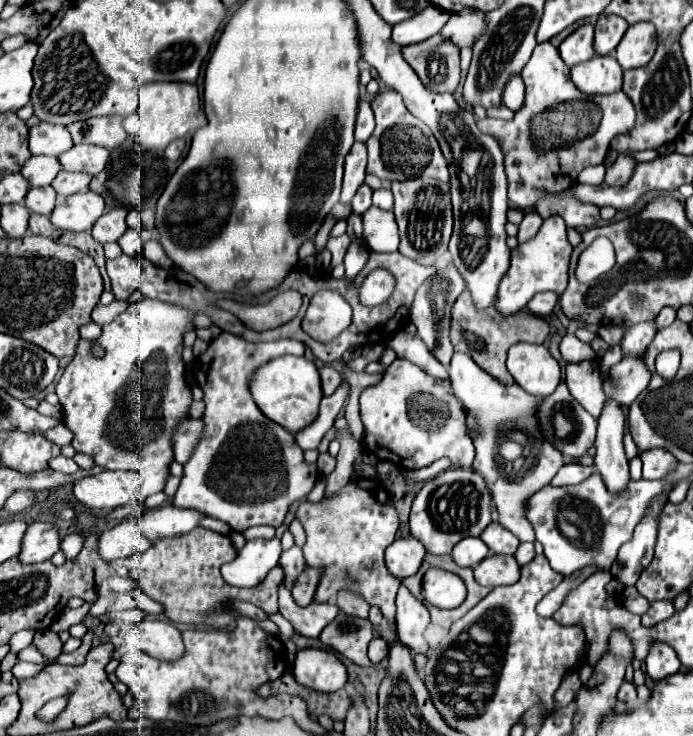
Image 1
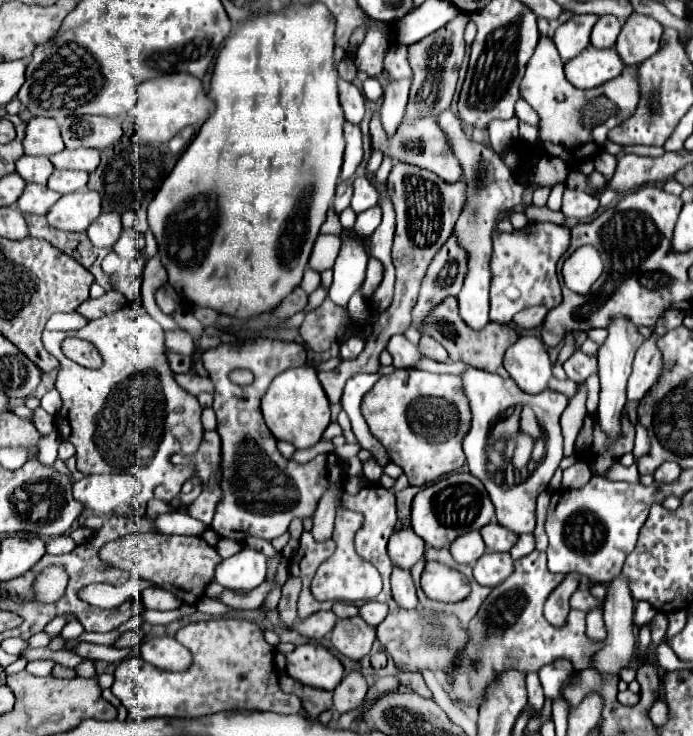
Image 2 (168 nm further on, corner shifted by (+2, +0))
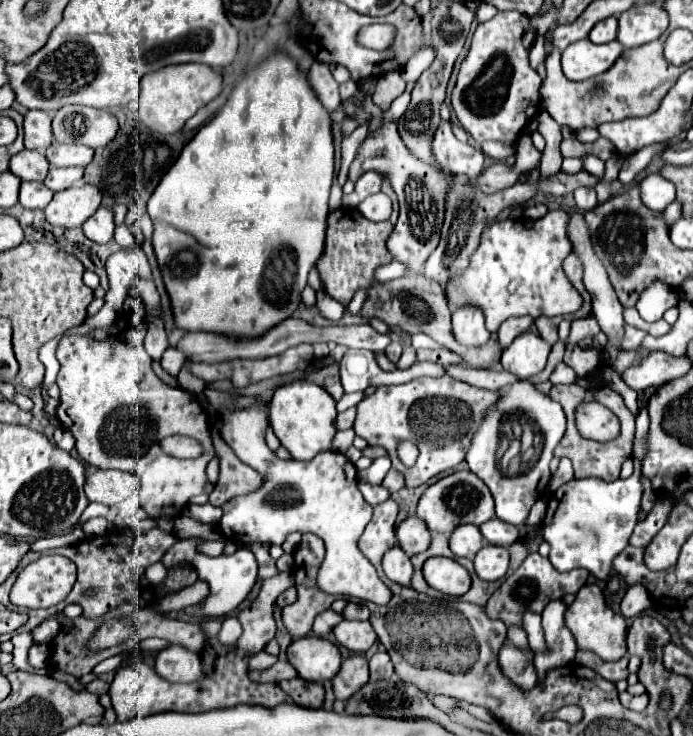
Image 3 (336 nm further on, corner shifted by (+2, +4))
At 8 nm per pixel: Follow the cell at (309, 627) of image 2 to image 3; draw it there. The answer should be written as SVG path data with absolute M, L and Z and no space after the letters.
M329 608L329 610L321 612L321 614L315 618L313 634L317 634L317 636L325 636L325 634L329 634L341 620L343 620L343 616L337 614L337 612L333 612L333 610Z

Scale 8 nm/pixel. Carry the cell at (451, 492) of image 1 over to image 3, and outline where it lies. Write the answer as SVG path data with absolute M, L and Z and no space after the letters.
M453 472L435 484L431 484L417 506L417 516L427 522L427 526L435 532L453 532L459 524L475 524L481 526L483 522L495 518L493 512L493 498L489 496L489 488L473 476L473 472Z

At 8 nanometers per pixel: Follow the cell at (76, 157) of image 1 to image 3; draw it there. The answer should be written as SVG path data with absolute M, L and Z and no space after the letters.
M53 142L47 148L47 160L51 166L87 166L93 160L93 150L79 144Z

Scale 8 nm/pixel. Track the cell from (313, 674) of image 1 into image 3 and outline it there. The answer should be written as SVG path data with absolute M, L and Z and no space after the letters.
M305 636L293 640L287 648L287 658L303 680L325 682L331 680L341 666L341 654L335 644L325 638Z

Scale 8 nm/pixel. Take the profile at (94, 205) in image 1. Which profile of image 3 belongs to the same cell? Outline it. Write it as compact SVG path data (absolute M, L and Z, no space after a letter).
M79 184L57 192L45 208L45 216L53 226L77 228L99 208L99 204L99 190L89 184Z

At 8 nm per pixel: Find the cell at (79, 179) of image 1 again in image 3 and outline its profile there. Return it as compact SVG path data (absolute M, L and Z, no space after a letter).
M51 168L43 184L53 192L61 192L81 182L81 178L83 178L83 168Z

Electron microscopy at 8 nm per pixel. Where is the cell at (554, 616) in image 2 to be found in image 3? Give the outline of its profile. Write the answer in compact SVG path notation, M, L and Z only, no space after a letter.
M551 600L543 610L543 634L549 650L535 654L535 668L539 678L545 676L549 668L565 666L575 660L577 644L573 634L565 628L565 610L567 606L561 600Z

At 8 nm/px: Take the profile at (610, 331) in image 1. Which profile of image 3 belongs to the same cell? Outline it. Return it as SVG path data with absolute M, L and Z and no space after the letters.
M593 316L575 320L575 322L571 322L571 332L569 332L567 344L579 344L583 338L593 338L597 332L601 332L601 328Z

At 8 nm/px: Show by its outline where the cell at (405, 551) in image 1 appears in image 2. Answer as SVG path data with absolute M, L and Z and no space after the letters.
M409 528L409 530L399 530L391 536L389 540L389 558L393 566L409 570L415 562L423 558L425 552L425 542Z

